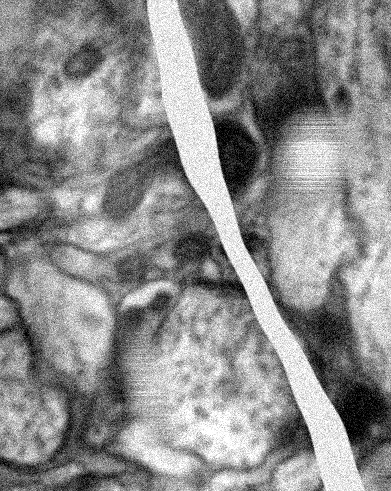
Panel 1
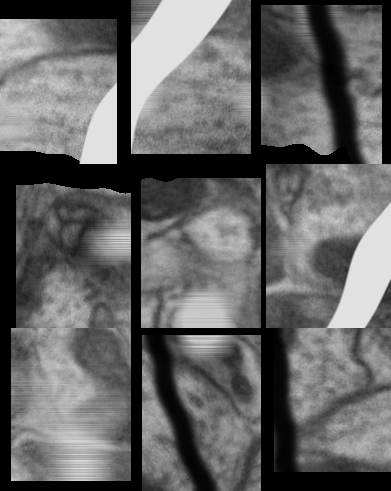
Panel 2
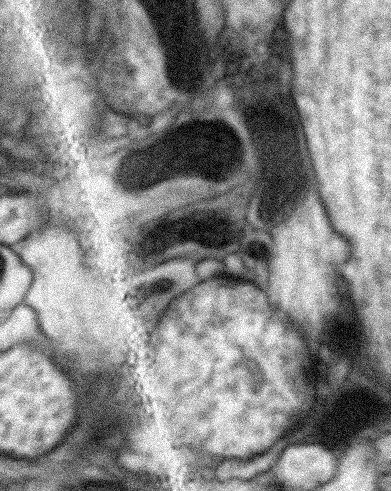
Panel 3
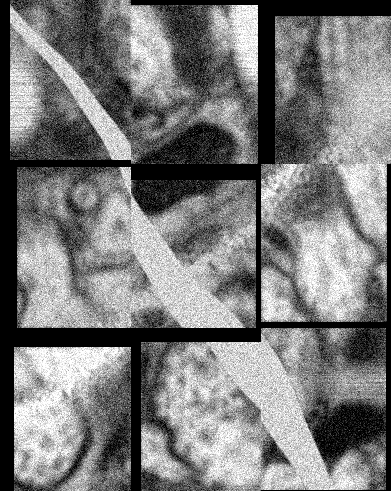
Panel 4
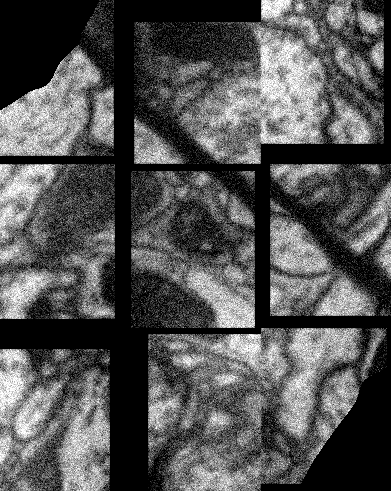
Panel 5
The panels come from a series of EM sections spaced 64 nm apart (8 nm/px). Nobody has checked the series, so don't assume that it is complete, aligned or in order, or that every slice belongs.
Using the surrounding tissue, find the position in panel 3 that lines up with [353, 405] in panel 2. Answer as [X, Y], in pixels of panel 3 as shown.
[58, 351]

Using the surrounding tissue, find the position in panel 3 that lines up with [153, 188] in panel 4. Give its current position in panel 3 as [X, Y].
[138, 169]

